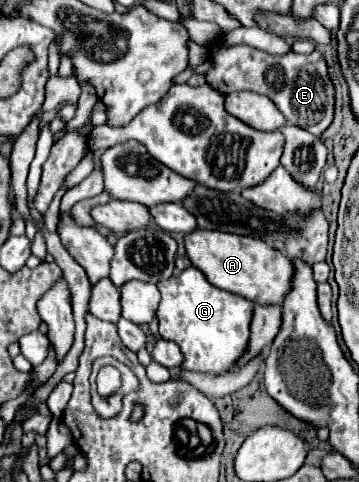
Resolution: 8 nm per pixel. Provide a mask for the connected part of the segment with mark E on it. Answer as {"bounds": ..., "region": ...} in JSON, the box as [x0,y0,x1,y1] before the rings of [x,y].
{"bounds":[207,42,335,136],"region":[[[217,42],[211,44],[211,58],[215,68],[207,72],[207,82],[221,94],[251,90],[265,94],[275,102],[289,124],[295,124],[315,136],[321,136],[333,122],[335,110],[335,88],[327,72],[325,56],[319,50],[311,54],[287,52],[283,56],[273,56],[251,46],[231,46],[219,48]]]}

